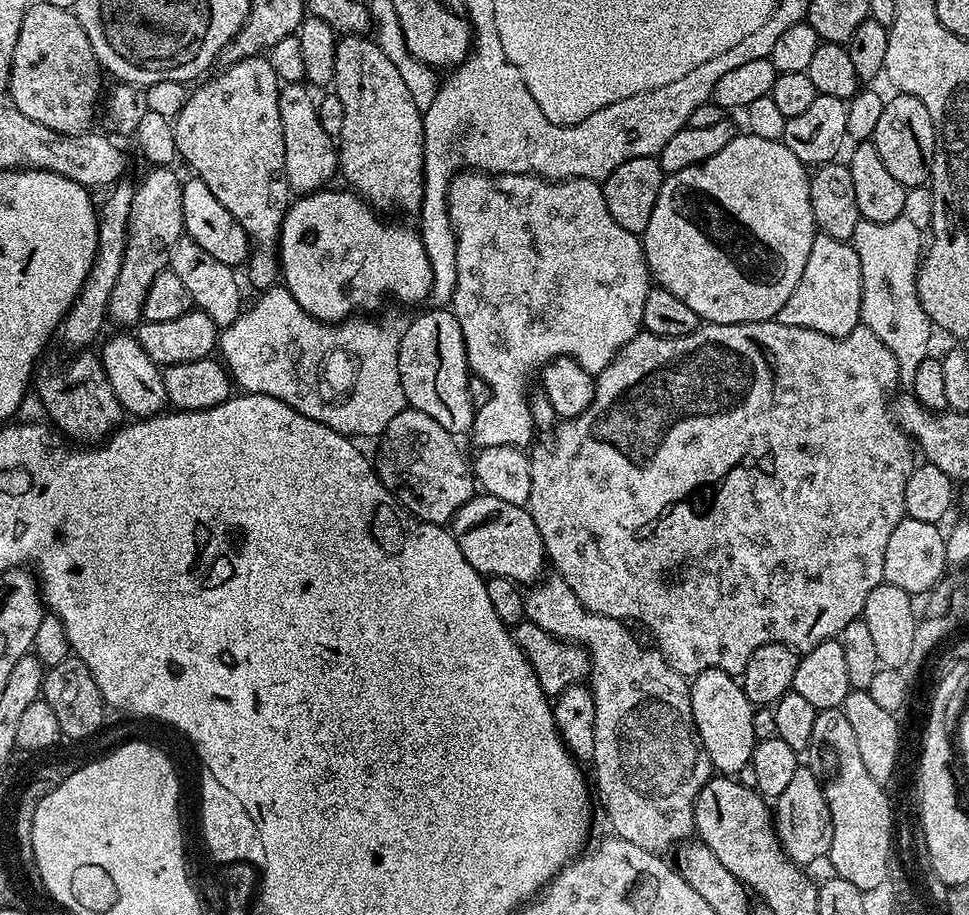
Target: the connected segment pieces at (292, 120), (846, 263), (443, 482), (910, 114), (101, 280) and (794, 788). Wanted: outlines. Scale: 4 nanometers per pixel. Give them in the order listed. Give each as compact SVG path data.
M303 83L284 84L278 102L285 143L287 184L289 191L298 196L321 191L339 169L339 151L335 139L323 129L318 119L317 101L312 100L307 90L310 91Z
M818 234L814 246L810 246L810 258L806 258L806 270L794 286L794 294L786 298L786 306L774 317L780 324L798 326L806 330L818 330L818 334L845 336L850 330L861 327L862 266L858 266L858 254L851 243L838 238Z
M405 406L402 414L390 418L390 426L386 426L386 430L378 438L380 449L377 450L376 456L374 455L376 475L380 477L386 490L399 500L400 505L411 516L417 516L427 524L451 525L458 510L462 510L462 506L466 506L466 502L470 502L470 498L477 495L478 485L469 457L466 458L460 453L456 440L457 437L438 426L438 422L430 418L430 414L420 412L411 406Z
M903 94L893 97L893 100L889 99L885 103L870 143L878 150L886 170L890 170L892 177L898 178L905 188L927 185L932 178L932 159L936 149L934 122L930 122L930 113L926 111L926 106L922 106L922 102L918 102L918 98Z
M120 182L111 189L112 192L101 203L98 208L98 242L96 243L96 257L92 263L92 269L88 275L88 281L82 286L82 290L77 294L76 300L72 304L72 309L65 316L62 325L62 336L64 332L64 344L68 348L76 348L72 350L88 350L93 347L92 343L96 339L101 339L100 331L106 325L106 317L108 315L108 303L110 302L110 290L114 290L114 282L118 282L118 270L122 270L122 254L126 250L126 238L128 237L128 219L130 218L130 208L133 185Z
M808 766L794 770L792 781L774 800L774 819L780 844L784 853L801 866L814 858L827 855L832 841L832 819L828 800L824 797L825 785L813 769L812 772Z

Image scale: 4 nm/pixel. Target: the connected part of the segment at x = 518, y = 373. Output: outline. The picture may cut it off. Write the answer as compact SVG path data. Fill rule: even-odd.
M464 170L453 175L448 185L448 217L456 230L456 289L450 301L450 310L458 318L458 326L462 326L462 338L466 346L466 358L471 375L480 376L492 390L490 402L486 406L475 409L470 437L480 448L490 446L514 446L527 449L533 443L534 427L531 420L528 397L528 376L539 373L552 360L560 356L569 356L578 366L586 371L598 374L610 366L610 362L642 331L644 319L642 310L646 306L646 294L650 287L648 263L644 257L644 246L641 237L630 230L622 230L614 218L610 218L610 210L606 210L604 189L597 181L586 178L572 178L555 182L535 174L485 174L475 170Z

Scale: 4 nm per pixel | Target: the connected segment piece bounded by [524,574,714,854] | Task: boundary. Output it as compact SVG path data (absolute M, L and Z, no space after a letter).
M545 575L543 579L527 589L524 597L524 615L527 623L537 624L539 628L549 632L551 636L555 636L557 641L575 644L590 653L590 677L592 676L592 680L590 679L590 687L592 689L592 697L594 698L594 754L592 755L590 764L591 767L596 767L594 792L598 797L599 807L600 804L604 807L604 812L608 815L609 822L612 823L611 831L615 833L615 835L621 836L626 842L634 842L634 846L642 846L642 850L650 850L657 854L667 853L666 850L668 847L671 849L673 846L687 841L696 830L694 806L696 805L698 794L702 790L702 786L706 786L706 782L712 779L714 775L714 769L710 762L710 754L706 754L706 750L702 746L702 738L694 726L692 707L690 706L692 689L689 681L682 674L675 672L674 669L665 662L664 655L655 647L649 646L649 648L643 648L643 646L624 629L627 627L625 627L621 621L610 618L609 616L600 616L598 613L590 611L586 606L582 606L582 602L574 594L574 590L570 590L568 583L558 575Z

